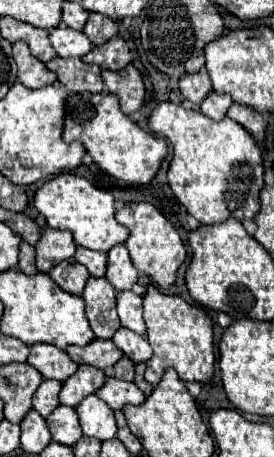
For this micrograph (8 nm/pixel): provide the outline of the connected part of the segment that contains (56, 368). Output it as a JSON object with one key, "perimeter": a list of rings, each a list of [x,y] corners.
{"perimeter":[[[43,342],[31,346],[31,354],[27,362],[33,368],[37,368],[43,378],[55,378],[59,382],[67,380],[79,368],[79,364],[75,364],[63,350]]]}

